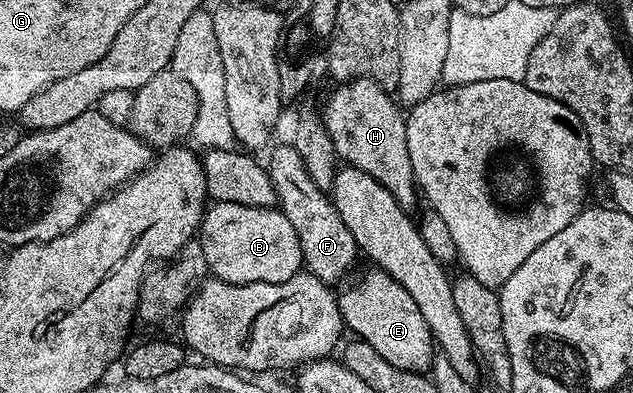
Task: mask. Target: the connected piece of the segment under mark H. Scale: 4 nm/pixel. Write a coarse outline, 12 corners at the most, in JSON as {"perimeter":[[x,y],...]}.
{"perimeter":[[371,79],[320,114],[337,158],[420,199],[406,115]]}

